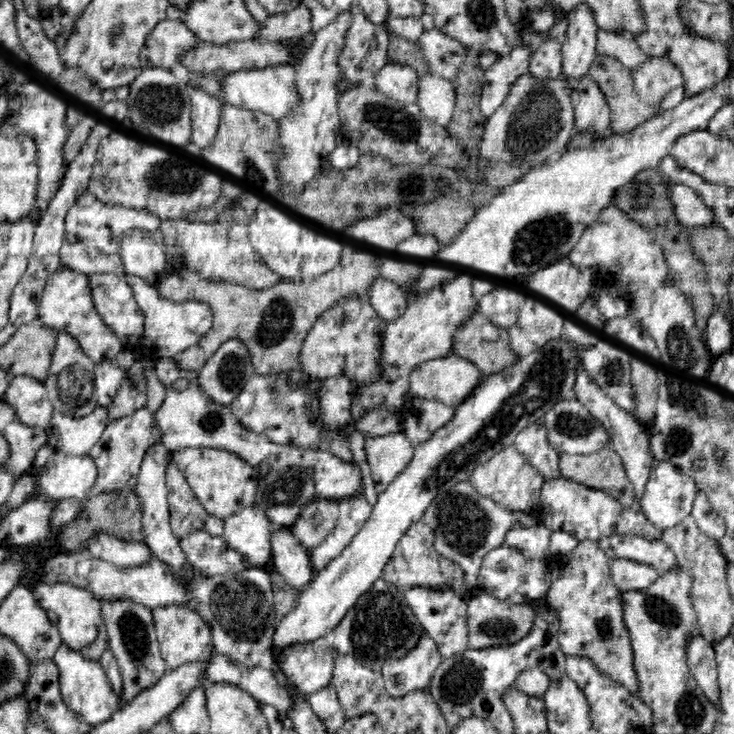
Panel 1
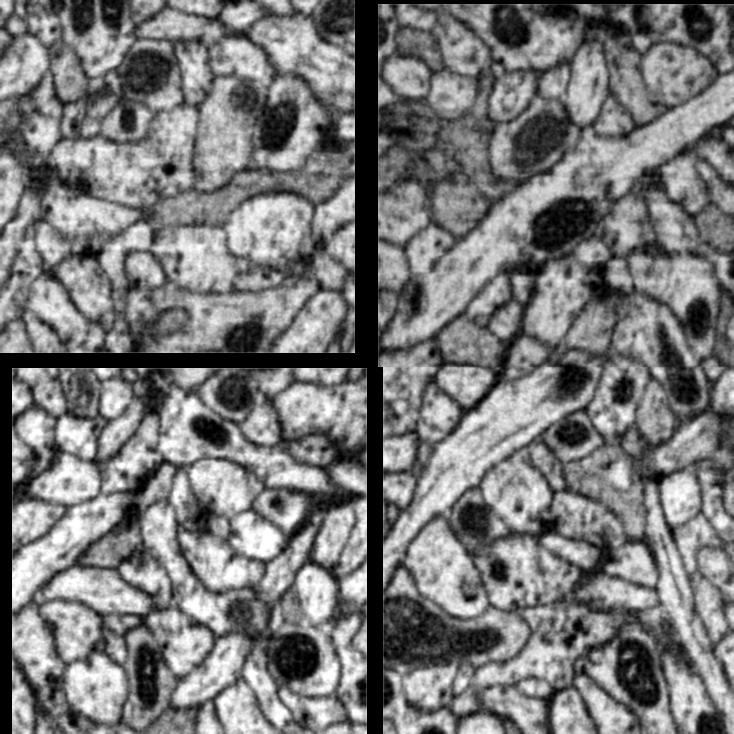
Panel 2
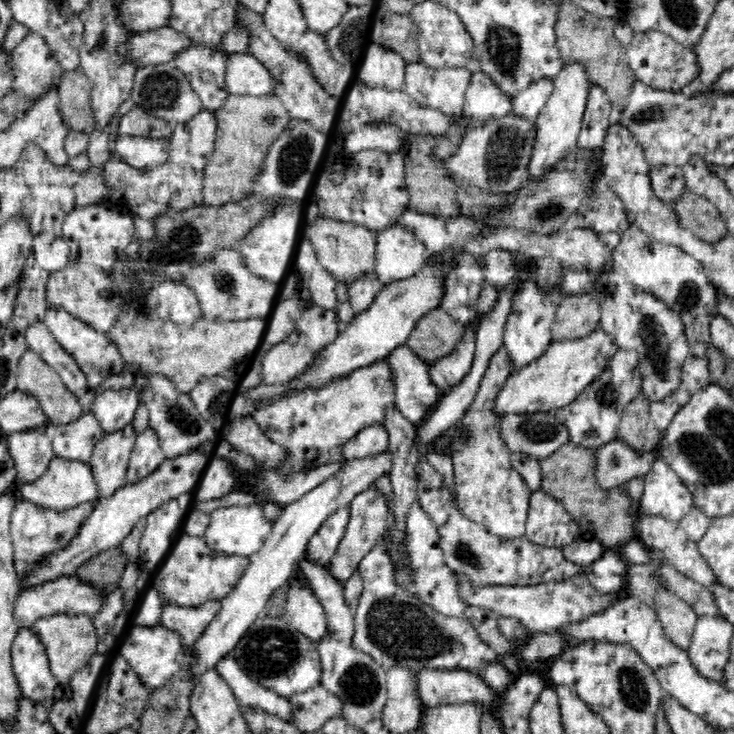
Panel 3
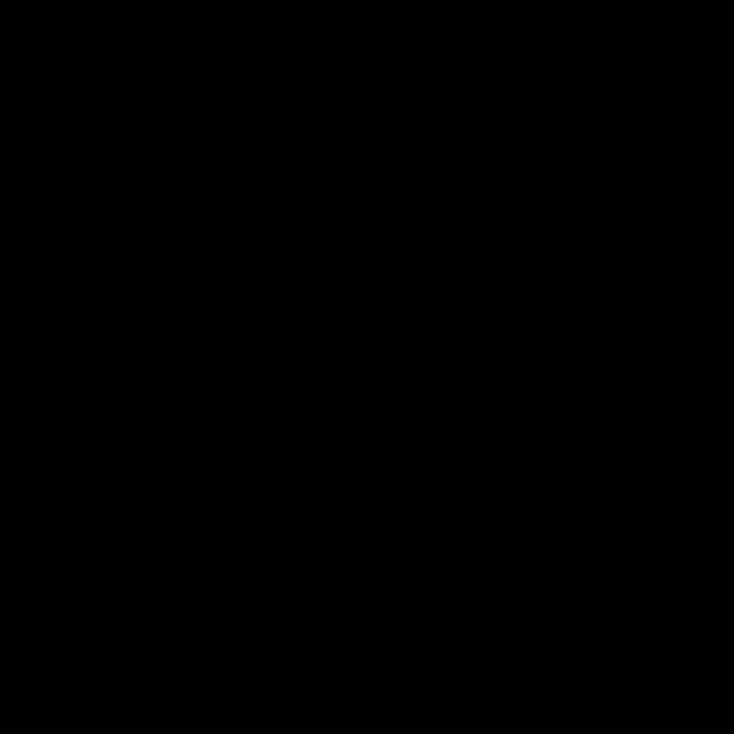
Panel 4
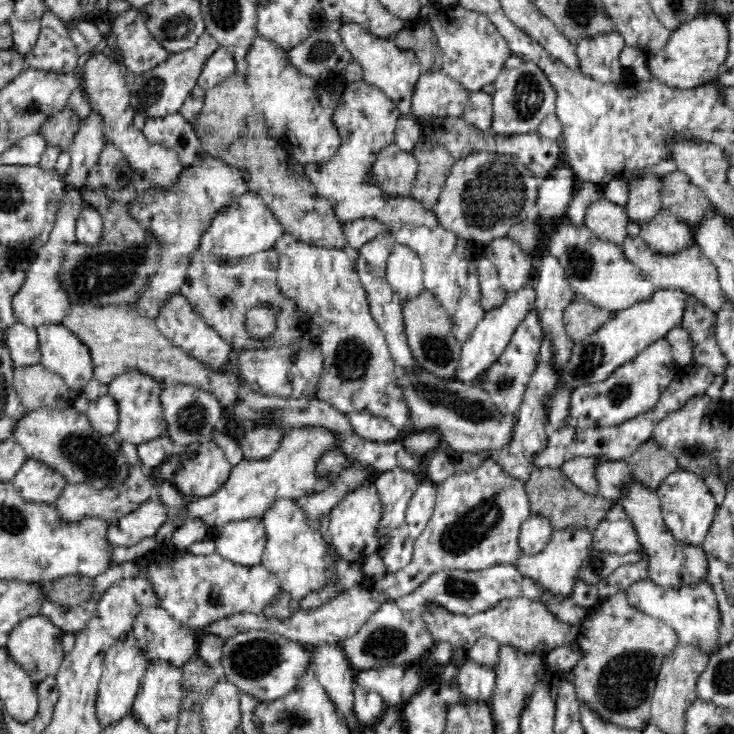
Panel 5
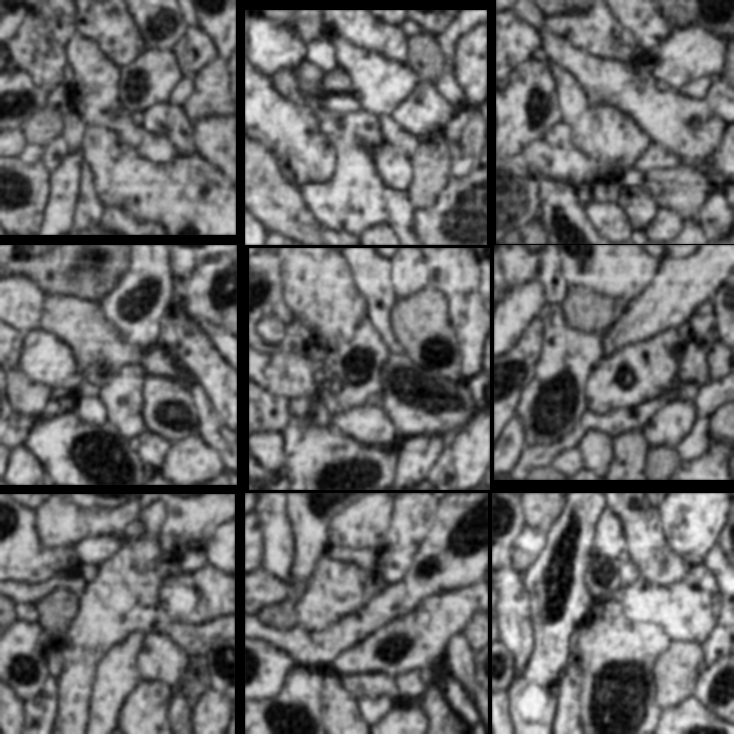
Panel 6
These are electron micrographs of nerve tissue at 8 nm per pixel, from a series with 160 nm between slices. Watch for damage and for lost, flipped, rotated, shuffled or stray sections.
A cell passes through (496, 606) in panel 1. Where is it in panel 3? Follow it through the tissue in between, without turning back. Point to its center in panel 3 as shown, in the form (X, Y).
(399, 631)

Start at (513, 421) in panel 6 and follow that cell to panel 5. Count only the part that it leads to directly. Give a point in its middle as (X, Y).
(529, 440)

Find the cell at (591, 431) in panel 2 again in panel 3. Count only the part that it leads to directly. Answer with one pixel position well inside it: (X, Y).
(539, 435)

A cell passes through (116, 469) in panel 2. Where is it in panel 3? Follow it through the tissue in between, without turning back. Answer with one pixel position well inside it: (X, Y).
(148, 454)

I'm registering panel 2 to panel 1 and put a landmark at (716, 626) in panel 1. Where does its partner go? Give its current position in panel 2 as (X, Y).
(726, 636)

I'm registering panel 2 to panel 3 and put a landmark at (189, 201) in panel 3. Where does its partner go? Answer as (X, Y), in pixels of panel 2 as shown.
(170, 183)

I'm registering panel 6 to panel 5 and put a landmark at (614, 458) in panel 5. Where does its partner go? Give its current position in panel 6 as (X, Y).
(618, 448)

